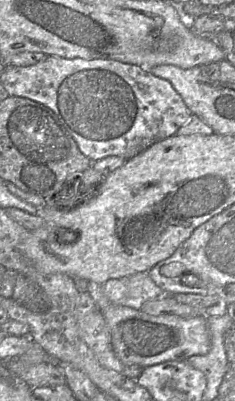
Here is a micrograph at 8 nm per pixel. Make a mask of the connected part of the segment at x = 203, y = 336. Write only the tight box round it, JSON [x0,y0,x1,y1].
[86,281,211,368]

